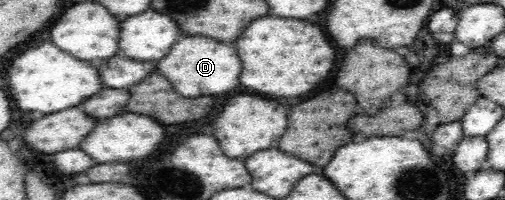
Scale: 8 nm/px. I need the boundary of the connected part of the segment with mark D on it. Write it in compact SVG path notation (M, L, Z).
M186 36L178 38L172 45L172 51L158 61L158 73L162 73L172 87L182 97L200 97L208 95L226 95L240 85L242 63L234 47L218 43L210 37Z

